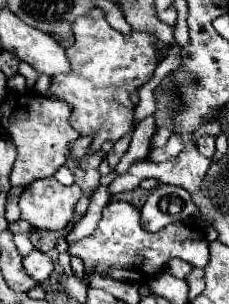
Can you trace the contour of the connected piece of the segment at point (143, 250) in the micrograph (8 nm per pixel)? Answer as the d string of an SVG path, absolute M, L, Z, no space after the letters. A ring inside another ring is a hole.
M109 202L102 212L101 222L97 230L83 240L79 240L68 248L71 256L77 256L85 264L87 276L101 274L111 276L115 280L127 280L135 284L149 282L153 276L161 272L161 268L171 258L187 260L197 268L205 268L209 262L209 242L201 228L189 224L183 226L179 222L169 224L167 228L151 234L139 224L139 210L129 202ZM143 268L143 272L141 272ZM129 272L129 276L125 276Z

